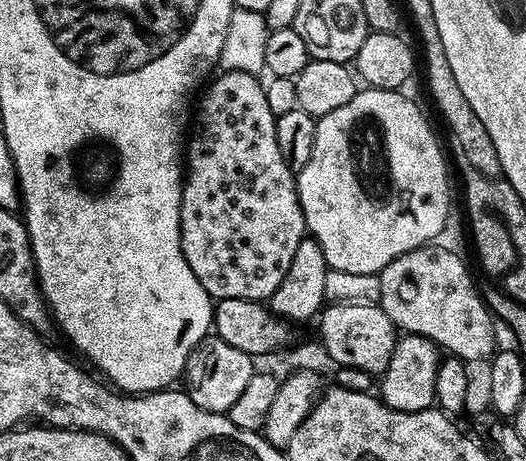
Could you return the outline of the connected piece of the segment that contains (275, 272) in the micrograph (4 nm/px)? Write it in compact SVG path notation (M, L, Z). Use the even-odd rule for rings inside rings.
M221 71L219 75L203 89L202 95L195 105L194 123L191 125L190 139L186 144L186 171L182 176L184 189L180 203L182 254L186 258L186 262L190 262L190 270L194 270L194 278L198 278L198 282L202 282L202 286L213 301L226 298L246 298L264 302L272 297L274 290L278 290L278 286L282 286L282 278L286 278L286 270L290 270L290 262L294 262L294 253L298 250L298 242L306 239L304 215L300 205L300 196L296 193L296 176L293 169L289 168L286 158L282 158L282 150L278 150L277 116L270 110L270 102L266 102L264 84L256 76L245 72Z

